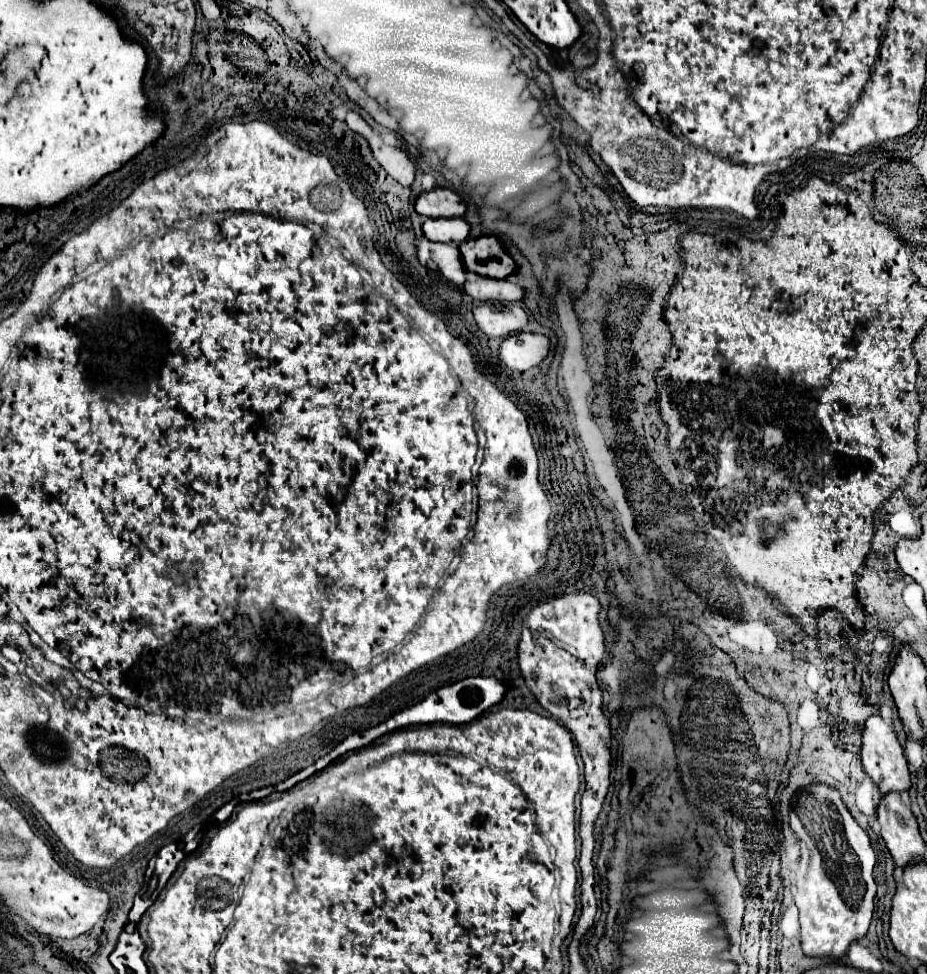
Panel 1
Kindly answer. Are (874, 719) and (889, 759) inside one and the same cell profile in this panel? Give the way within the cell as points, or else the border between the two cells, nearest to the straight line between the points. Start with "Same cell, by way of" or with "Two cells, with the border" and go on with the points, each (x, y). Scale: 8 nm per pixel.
Same cell, by way of (880, 739)

